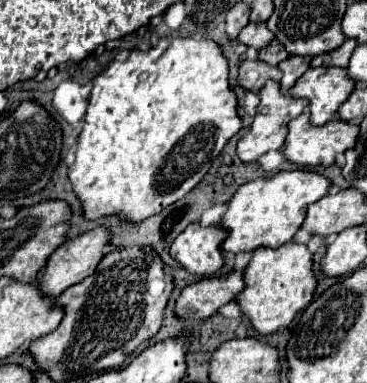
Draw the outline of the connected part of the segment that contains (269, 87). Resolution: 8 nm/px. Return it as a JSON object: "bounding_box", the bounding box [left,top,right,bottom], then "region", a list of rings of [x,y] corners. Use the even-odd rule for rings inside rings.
{"bounding_box":[237,82,309,162],"region":[[[267,82],[259,90],[259,96],[261,96],[261,102],[257,106],[257,114],[255,114],[249,130],[243,134],[243,138],[237,144],[237,156],[241,158],[241,162],[255,162],[259,156],[263,156],[269,150],[281,150],[283,138],[287,136],[287,122],[297,118],[299,114],[303,114],[305,108],[309,106],[307,100],[283,96],[279,92],[279,84],[275,84],[275,82]]]}

